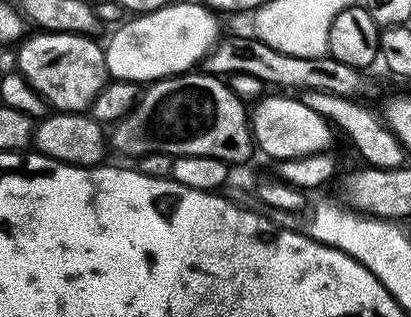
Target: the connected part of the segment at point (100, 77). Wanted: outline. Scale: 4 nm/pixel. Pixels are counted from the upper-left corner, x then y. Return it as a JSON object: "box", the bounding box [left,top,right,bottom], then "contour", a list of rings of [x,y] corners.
{"box":[16,30,109,112],"contour":[[[42,30],[33,34],[37,35],[30,34],[16,44],[16,70],[56,112],[86,112],[109,82],[104,46],[100,42],[97,44],[98,40],[88,35]]]}

